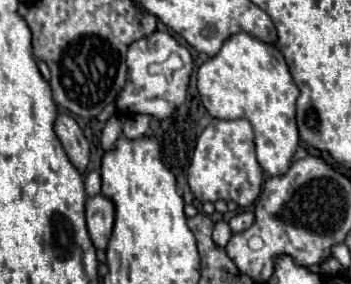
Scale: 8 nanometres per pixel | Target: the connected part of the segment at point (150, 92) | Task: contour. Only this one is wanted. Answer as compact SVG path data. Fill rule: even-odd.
M155 31L153 35L131 43L129 53L127 53L127 67L129 67L127 85L115 101L119 115L139 115L141 113L141 115L151 115L151 117L163 121L163 119L169 119L177 111L177 107L185 103L193 63L191 63L189 51L183 45L179 45L173 35L169 35L165 31ZM171 53L177 53L183 59L183 69L173 73L171 79L167 79L165 75L159 75L159 73L157 75L149 73L149 65L163 63Z

